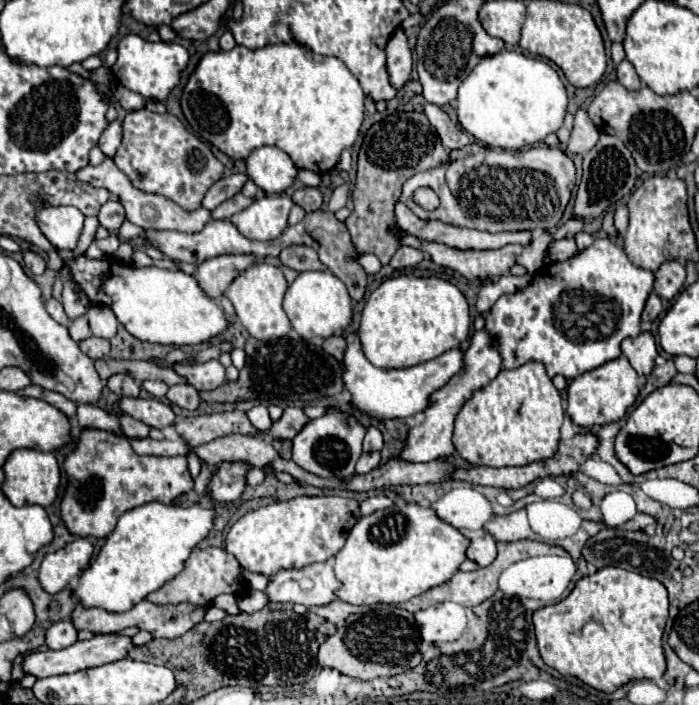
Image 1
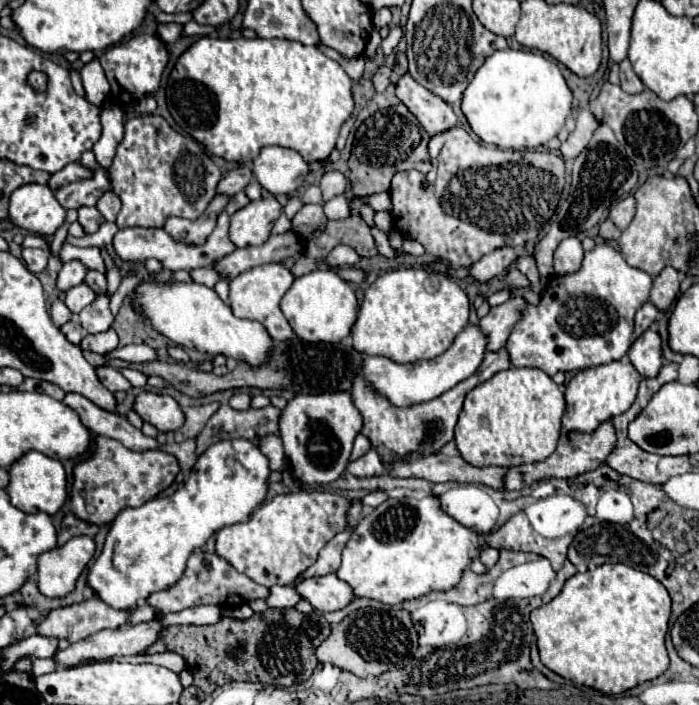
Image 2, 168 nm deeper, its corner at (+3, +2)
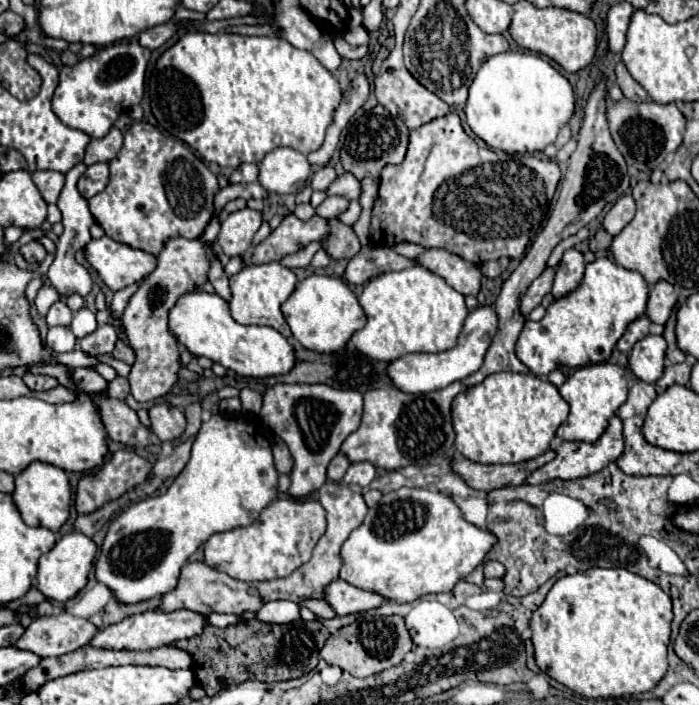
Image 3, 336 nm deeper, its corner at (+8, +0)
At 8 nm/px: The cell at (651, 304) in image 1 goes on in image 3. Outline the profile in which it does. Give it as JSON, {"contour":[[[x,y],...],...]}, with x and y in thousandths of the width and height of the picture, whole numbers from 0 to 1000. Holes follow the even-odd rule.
{"contour":[[[916,448],[910,451],[898,468],[893,471],[893,477],[884,482],[881,494],[884,496],[901,496],[904,488],[910,488],[910,482],[918,482],[924,474],[927,474],[927,465],[930,465],[930,451],[927,448]]]}

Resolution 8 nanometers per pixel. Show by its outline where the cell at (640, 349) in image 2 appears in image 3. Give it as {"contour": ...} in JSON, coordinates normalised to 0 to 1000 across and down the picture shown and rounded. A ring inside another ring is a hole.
{"contour":[[[924,477],[901,496],[901,525],[921,542],[938,542],[950,528],[953,485],[947,477]]]}

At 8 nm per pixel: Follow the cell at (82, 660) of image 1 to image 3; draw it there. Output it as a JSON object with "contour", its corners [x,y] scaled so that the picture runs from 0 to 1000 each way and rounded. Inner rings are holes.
{"contour":[[[215,865],[215,868],[203,868],[203,871],[192,871],[186,877],[177,877],[169,885],[143,891],[140,899],[132,905],[129,916],[134,919],[149,919],[149,922],[217,922],[217,919],[229,919],[229,916],[240,916],[252,908],[263,908],[263,905],[275,905],[280,899],[289,896],[295,879],[289,871],[280,868],[226,868],[226,865]]]}

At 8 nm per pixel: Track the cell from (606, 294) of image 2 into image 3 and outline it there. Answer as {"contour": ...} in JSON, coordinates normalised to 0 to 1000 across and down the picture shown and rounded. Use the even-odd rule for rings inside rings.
{"contour":[[[853,366],[838,374],[838,386],[824,411],[793,426],[773,457],[753,454],[738,485],[741,511],[767,533],[781,533],[801,519],[830,522],[867,513],[896,462],[921,445],[927,426],[924,397],[873,366]]]}

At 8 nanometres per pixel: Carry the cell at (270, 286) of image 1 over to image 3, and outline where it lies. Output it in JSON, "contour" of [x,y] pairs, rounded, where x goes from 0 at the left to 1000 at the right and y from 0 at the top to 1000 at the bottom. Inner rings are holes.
{"contour":[[[401,372],[346,380],[340,389],[329,394],[329,411],[332,411],[332,423],[326,428],[329,445],[343,460],[378,460],[398,468],[403,477],[415,479],[415,465],[401,443],[401,431],[418,417],[421,406],[423,406],[421,386],[409,377],[401,377]]]}

